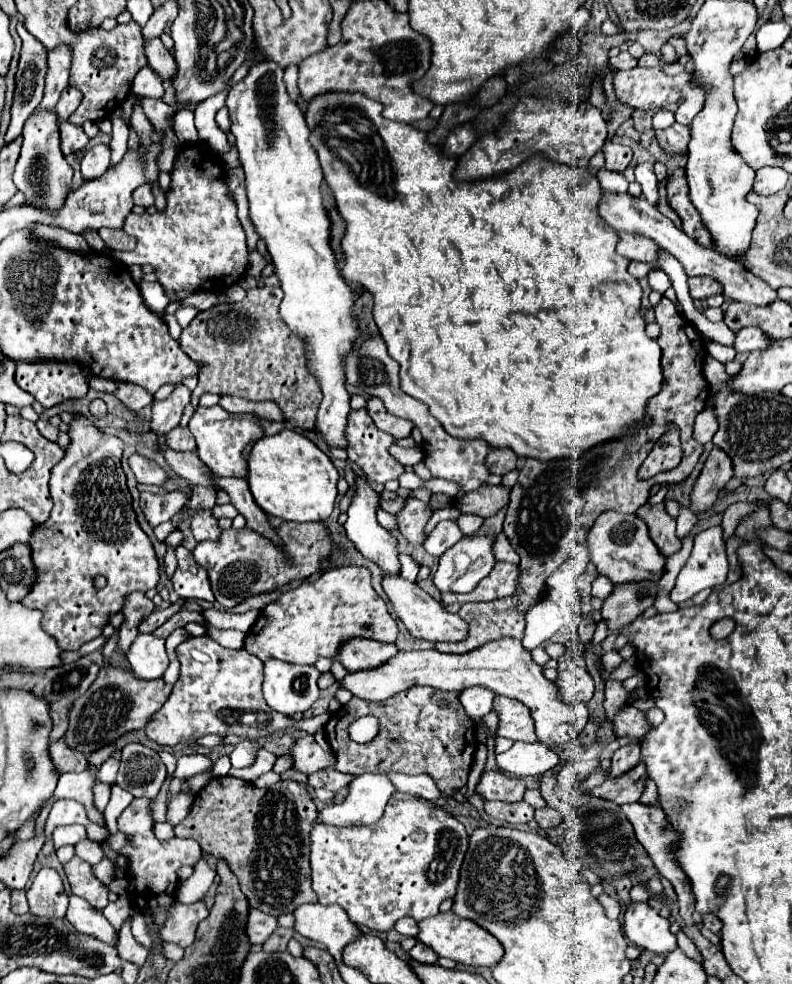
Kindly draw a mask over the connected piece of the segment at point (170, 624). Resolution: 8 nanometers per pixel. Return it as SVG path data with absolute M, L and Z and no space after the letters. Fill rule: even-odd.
M185 608L174 614L163 625L158 627L152 634L167 638L174 630L184 627L189 622L197 622L205 626L205 618L202 613L189 611Z

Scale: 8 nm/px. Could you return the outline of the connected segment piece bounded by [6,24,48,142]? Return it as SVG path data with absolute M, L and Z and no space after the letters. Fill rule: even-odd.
M18 24L18 34L22 38L20 64L16 72L16 92L12 104L12 122L6 132L6 142L12 142L24 128L26 118L36 110L44 96L44 76L46 76L46 54L48 50Z

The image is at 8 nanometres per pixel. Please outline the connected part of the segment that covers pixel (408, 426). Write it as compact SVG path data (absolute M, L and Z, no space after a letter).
M370 398L366 410L368 410L368 414L372 416L374 424L376 424L380 430L392 434L394 438L406 438L406 436L410 436L410 432L412 432L412 428L414 428L414 424L412 424L410 420L402 420L402 418L396 418L396 416L392 416L392 414L388 414L386 408L384 408L384 404L382 404L378 398Z

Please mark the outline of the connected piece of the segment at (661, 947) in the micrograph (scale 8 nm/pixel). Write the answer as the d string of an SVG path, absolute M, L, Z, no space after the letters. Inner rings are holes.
M630 904L624 912L624 932L628 940L654 954L666 956L676 948L676 936L668 928L670 920L662 918L648 904Z

